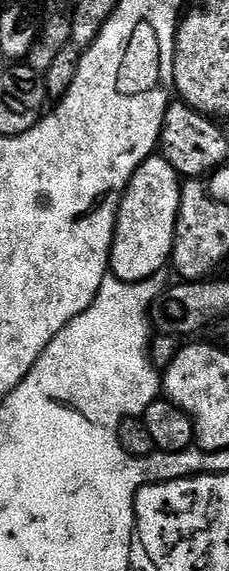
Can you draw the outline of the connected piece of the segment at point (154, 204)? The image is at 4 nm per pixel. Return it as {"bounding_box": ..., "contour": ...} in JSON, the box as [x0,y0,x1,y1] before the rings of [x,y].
{"bounding_box":[109,154,182,284],"contour":[[[154,154],[135,170],[121,198],[117,211],[117,228],[113,231],[113,253],[109,255],[112,275],[128,284],[154,275],[155,270],[170,263],[173,254],[173,235],[181,205],[182,177],[165,157]]]}

